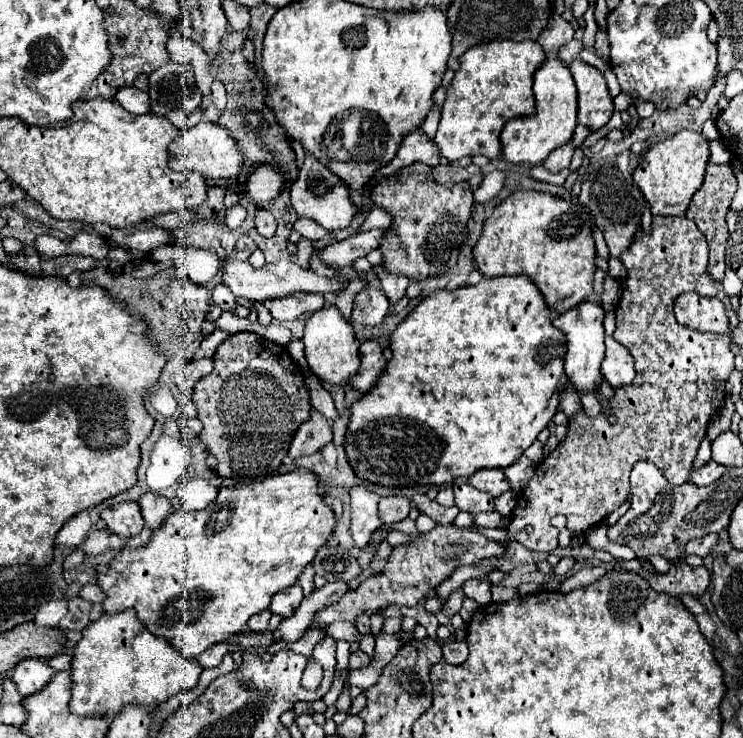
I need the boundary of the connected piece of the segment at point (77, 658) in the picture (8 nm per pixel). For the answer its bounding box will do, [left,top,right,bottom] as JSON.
[70,609,202,719]

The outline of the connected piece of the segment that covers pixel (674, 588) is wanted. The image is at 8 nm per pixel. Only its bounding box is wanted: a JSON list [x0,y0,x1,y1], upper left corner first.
[652,561,710,597]

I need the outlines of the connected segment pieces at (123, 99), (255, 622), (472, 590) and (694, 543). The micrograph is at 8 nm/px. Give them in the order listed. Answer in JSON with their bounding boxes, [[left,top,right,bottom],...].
[[114,87,150,115],[248,611,272,633],[462,579,492,605],[686,533,718,557]]

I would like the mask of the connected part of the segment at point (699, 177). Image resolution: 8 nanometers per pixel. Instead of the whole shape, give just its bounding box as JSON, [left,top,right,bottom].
[634,129,708,215]

